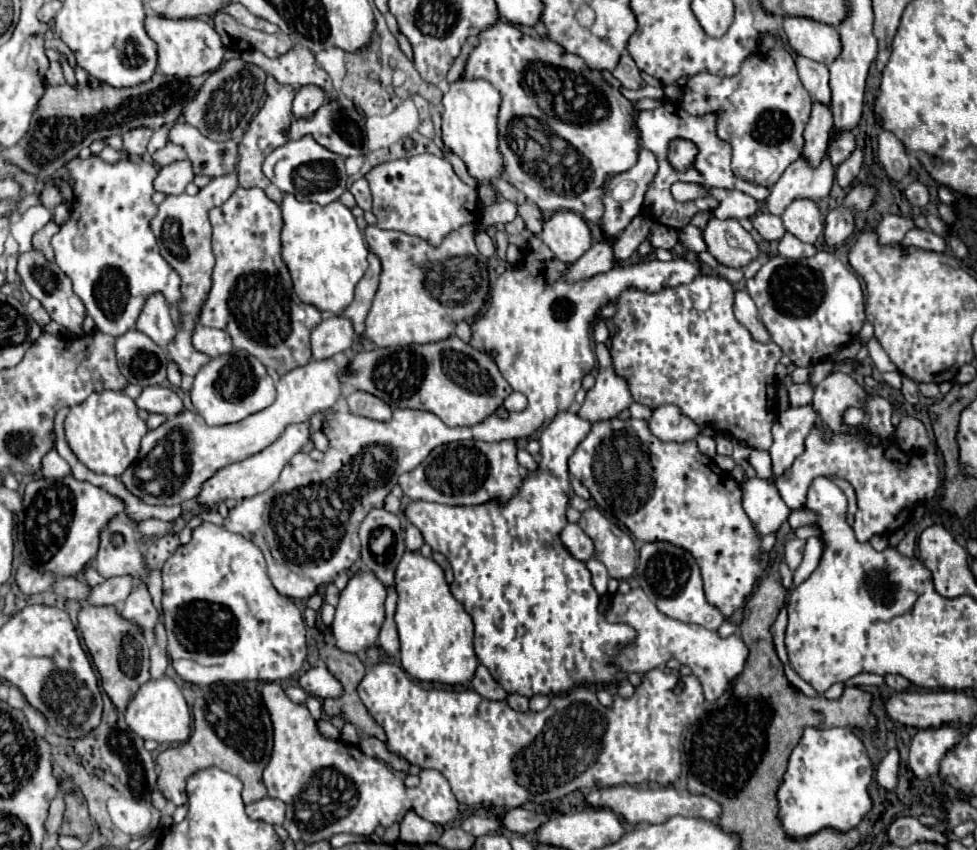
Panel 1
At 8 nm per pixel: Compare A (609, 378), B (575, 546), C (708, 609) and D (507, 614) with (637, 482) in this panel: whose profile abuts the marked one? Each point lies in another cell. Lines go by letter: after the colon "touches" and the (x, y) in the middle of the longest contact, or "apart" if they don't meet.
A: touches (607, 419)
B: apart
C: touches (699, 568)
D: touches (574, 452)

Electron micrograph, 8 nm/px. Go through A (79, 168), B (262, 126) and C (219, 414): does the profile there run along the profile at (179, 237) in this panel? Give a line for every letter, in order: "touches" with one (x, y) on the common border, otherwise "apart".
A: touches (164, 258)
B: touches (237, 178)
C: touches (201, 367)

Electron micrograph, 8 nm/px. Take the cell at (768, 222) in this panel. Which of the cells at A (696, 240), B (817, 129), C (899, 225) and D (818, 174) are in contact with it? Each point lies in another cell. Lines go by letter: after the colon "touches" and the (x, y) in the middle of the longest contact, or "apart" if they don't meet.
A: apart
B: apart
C: apart
D: touches (771, 213)

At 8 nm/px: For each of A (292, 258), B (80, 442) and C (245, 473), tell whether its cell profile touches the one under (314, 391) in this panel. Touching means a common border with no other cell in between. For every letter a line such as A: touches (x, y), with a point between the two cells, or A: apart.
A: apart
B: touches (137, 455)
C: touches (252, 454)

